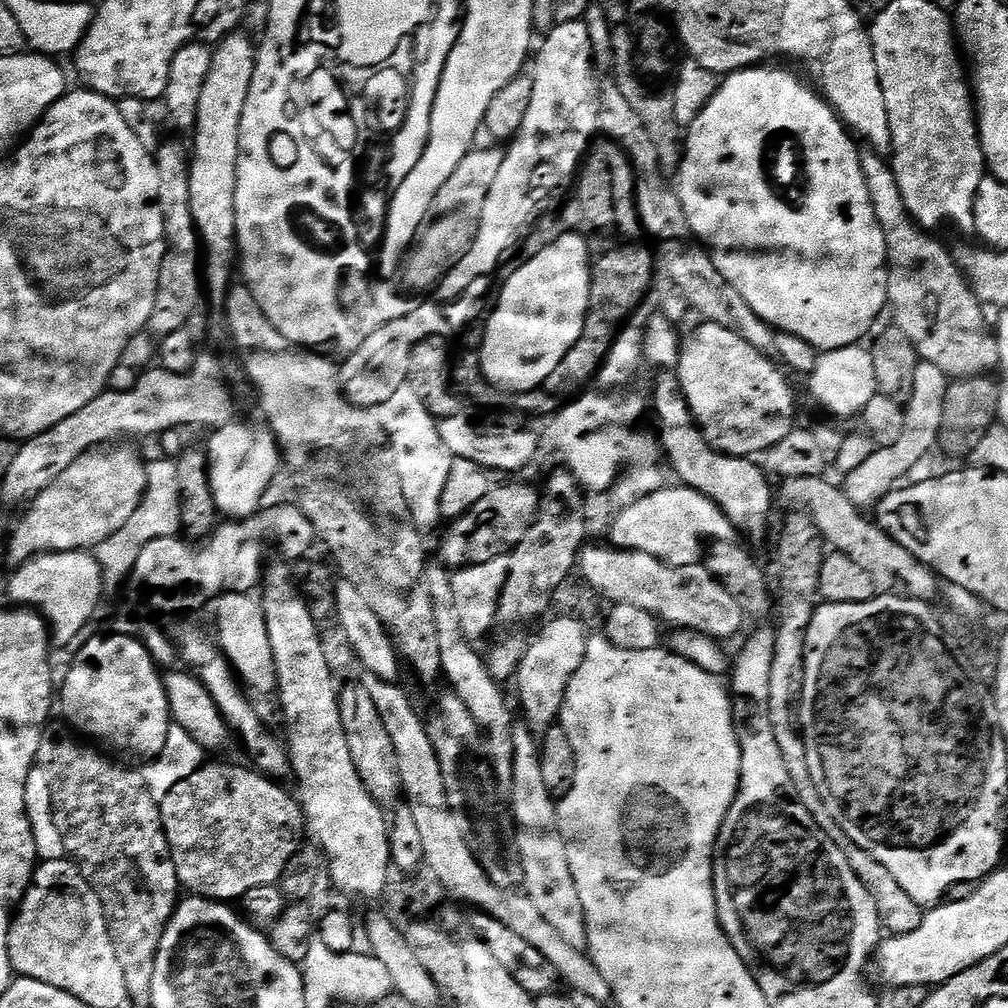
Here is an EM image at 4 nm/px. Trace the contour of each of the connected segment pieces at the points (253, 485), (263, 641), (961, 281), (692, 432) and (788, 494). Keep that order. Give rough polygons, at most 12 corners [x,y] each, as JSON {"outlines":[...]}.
{"outlines":[[[233,422],[206,443],[210,486],[225,517],[260,511],[280,445]],[[217,597],[218,643],[247,687],[279,685],[263,603]],[[883,155],[860,157],[888,303],[952,380],[1000,367],[967,276],[913,220]],[[675,371],[654,388],[667,467],[739,533],[774,508],[769,473],[700,433]],[[823,475],[778,484],[877,593],[935,601],[938,577]]]}

